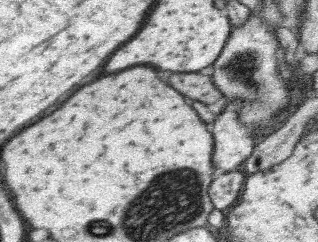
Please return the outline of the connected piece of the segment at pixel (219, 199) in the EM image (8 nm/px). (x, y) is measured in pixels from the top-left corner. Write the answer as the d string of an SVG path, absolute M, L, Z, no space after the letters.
M237 170L215 176L208 191L213 207L219 211L231 209L237 203L243 185L245 177Z

